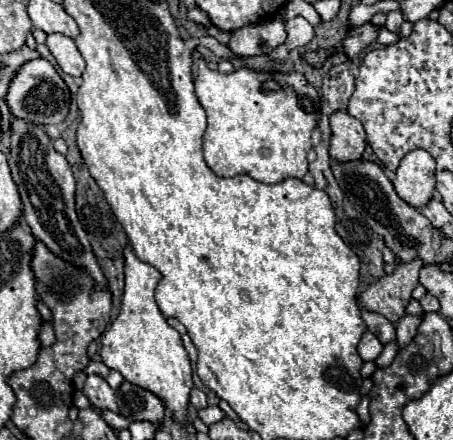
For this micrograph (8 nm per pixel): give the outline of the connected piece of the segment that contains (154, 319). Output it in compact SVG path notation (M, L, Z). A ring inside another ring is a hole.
M126 248L124 256L126 256L124 298L118 318L102 336L100 348L102 362L108 368L118 370L128 382L160 396L160 400L164 400L164 406L172 412L172 418L178 424L186 424L190 390L194 388L192 364L188 352L182 346L180 334L172 326L168 326L166 318L162 316L154 300L154 290L160 280L160 272L150 264L140 262L130 248Z

